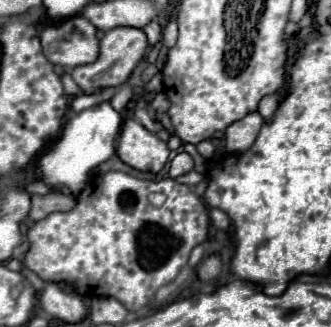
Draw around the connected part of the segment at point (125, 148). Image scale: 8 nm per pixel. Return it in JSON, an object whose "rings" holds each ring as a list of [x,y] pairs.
{"rings":[[[127,118],[121,124],[117,156],[135,170],[157,174],[169,160],[169,148],[163,140],[143,128],[143,124]]]}

